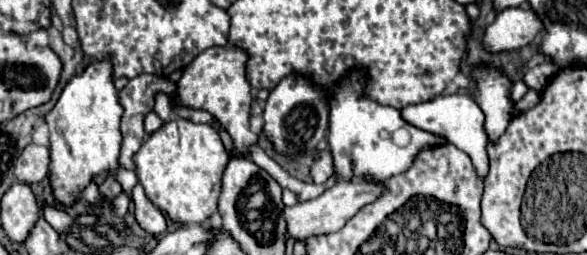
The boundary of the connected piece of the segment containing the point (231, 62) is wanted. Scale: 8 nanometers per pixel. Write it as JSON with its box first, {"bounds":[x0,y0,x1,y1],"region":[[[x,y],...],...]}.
{"bounds":[172,45,258,153],"region":[[[226,45],[226,47],[210,47],[200,53],[184,71],[176,89],[172,93],[172,107],[188,107],[188,109],[204,109],[212,117],[216,117],[222,127],[230,133],[238,151],[246,153],[246,147],[258,141],[258,135],[250,131],[250,85],[246,81],[246,53]]]}

